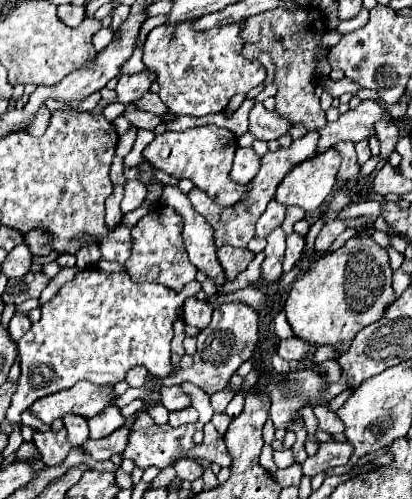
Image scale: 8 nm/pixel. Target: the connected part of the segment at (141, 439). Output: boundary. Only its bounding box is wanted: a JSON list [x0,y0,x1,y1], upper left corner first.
[122,411,196,467]

